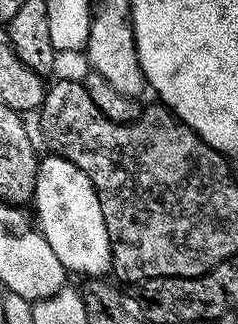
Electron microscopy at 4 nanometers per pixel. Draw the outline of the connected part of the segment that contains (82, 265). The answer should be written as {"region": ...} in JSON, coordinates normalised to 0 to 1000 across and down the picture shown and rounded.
{"region":[[[244,481],[185,485],[164,503],[143,636],[164,657],[160,707],[286,840],[433,852],[466,833],[466,744],[424,667],[424,630],[374,543],[340,519]]]}

